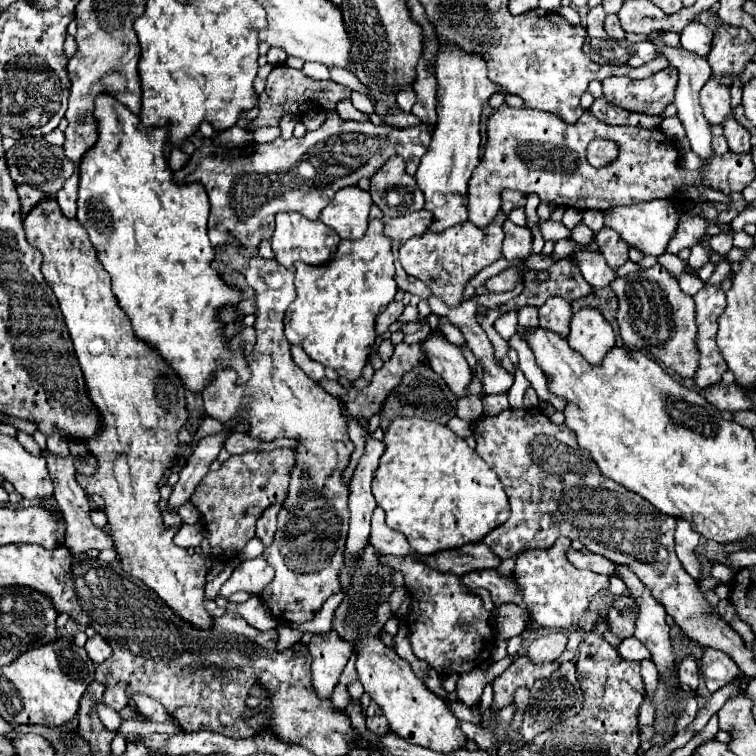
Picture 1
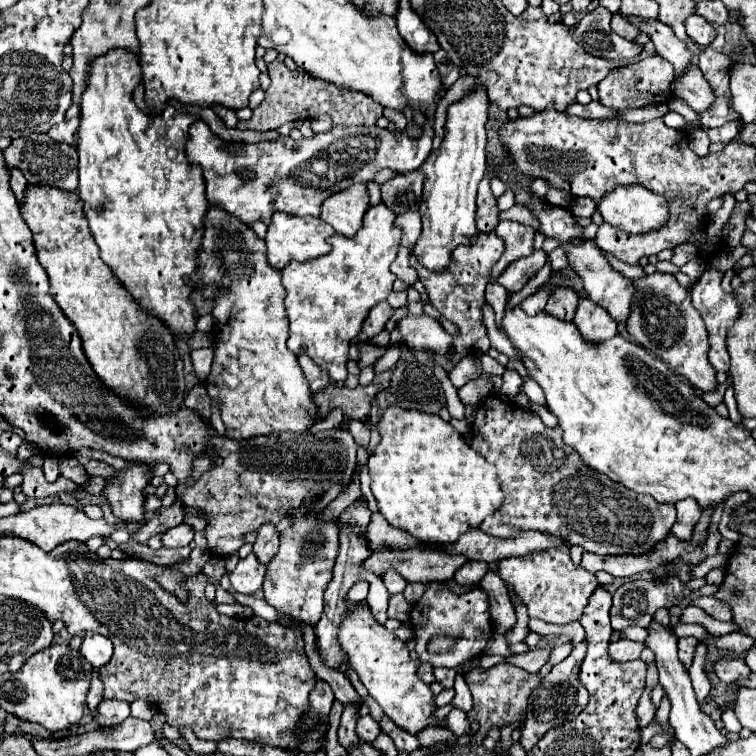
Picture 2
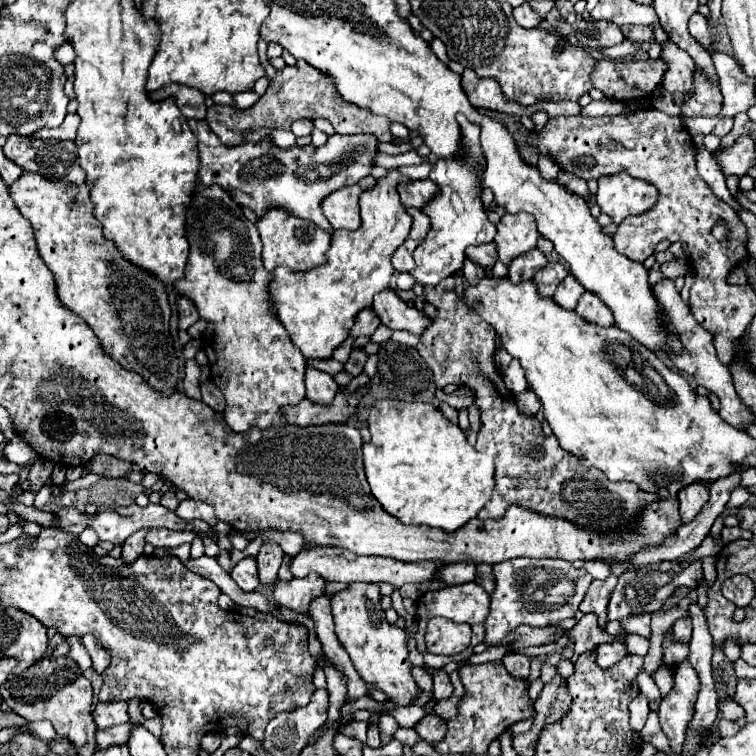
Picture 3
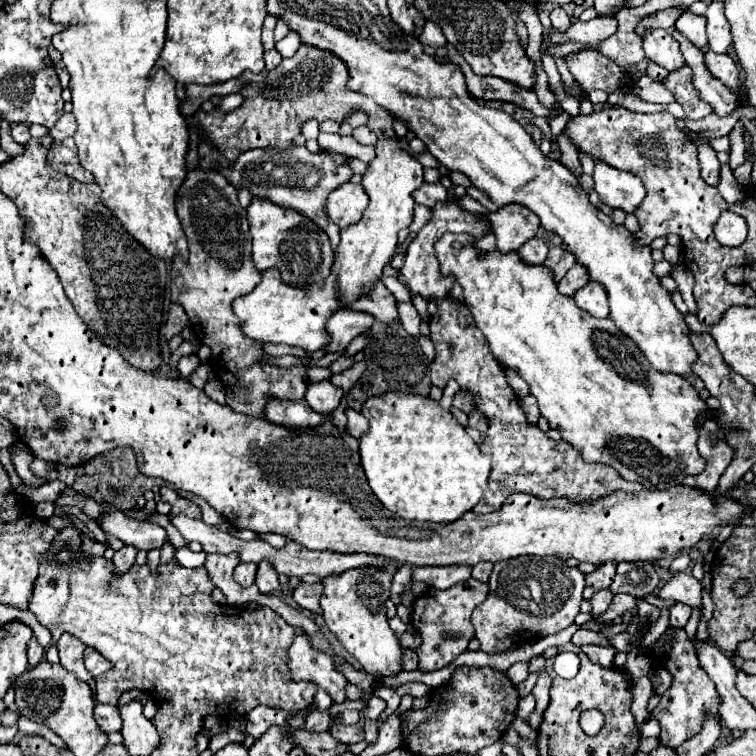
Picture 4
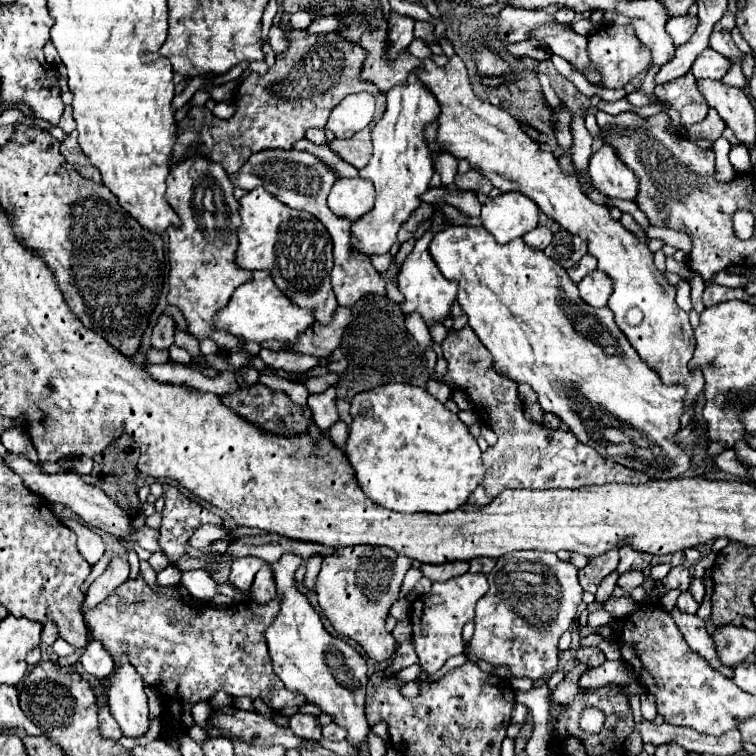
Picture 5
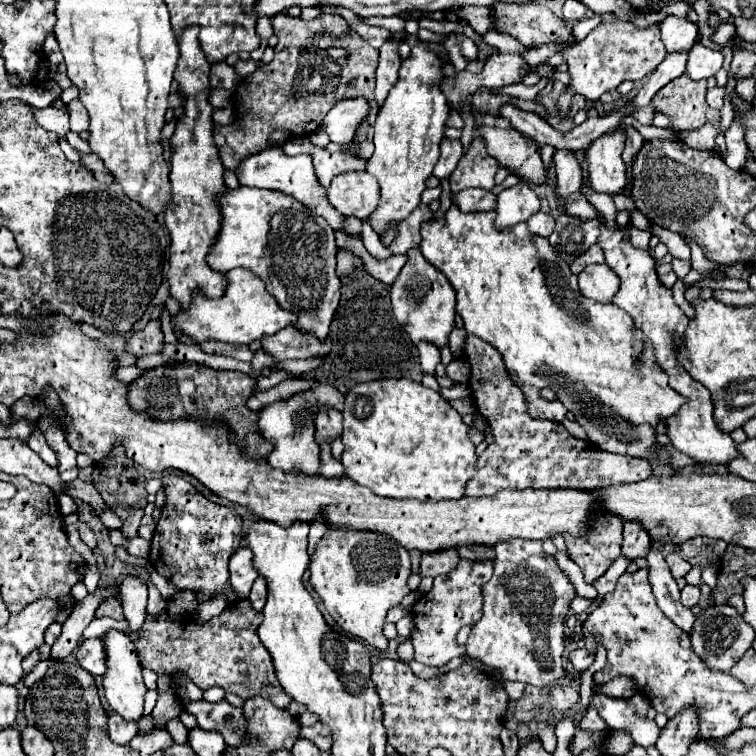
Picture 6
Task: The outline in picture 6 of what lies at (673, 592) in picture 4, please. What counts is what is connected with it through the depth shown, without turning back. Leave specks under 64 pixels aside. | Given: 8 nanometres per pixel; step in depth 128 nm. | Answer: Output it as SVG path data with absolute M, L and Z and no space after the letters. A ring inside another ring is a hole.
M670 552L670 554L666 556L666 562L668 562L668 566L670 566L674 578L686 576L688 570L690 570L690 564L688 564L688 562L678 554L678 552Z

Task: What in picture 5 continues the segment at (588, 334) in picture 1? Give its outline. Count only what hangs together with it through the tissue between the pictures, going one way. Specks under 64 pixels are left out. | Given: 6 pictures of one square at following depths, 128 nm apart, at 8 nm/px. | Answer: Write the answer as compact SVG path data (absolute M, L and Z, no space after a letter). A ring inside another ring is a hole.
M594 270L588 276L584 276L584 280L578 284L580 290L580 298L590 304L590 306L606 306L608 296L612 294L612 280L608 280L608 276L604 276L604 272Z

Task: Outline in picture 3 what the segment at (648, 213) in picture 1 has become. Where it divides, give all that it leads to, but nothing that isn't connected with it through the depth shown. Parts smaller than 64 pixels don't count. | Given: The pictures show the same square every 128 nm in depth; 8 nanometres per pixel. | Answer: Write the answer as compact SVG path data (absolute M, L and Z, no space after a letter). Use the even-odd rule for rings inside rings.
M626 172L602 176L598 180L596 204L602 208L602 212L612 216L616 224L620 224L626 216L650 210L656 198L658 190L652 184L632 178Z

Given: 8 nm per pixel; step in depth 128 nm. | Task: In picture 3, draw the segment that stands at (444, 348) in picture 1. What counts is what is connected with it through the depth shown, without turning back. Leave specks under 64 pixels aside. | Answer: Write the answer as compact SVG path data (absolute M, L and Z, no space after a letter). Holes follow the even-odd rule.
M392 288L376 294L370 308L376 312L376 316L380 316L382 324L392 330L410 330L414 334L422 334L424 328L432 322L428 316L400 300Z

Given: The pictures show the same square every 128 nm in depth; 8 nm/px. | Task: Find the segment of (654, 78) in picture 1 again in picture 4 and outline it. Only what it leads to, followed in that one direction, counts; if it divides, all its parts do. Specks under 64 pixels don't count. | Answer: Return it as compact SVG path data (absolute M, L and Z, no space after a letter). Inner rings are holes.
M586 48L582 52L564 56L564 60L568 64L568 70L572 72L578 86L584 92L604 90L610 94L618 88L618 80L622 76L620 68L600 52Z

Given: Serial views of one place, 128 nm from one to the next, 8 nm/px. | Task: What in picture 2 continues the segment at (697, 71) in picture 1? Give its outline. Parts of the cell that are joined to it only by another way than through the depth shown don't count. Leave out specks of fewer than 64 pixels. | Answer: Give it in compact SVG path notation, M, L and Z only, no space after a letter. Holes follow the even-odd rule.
M628 20L628 22L634 24L640 32L650 36L650 40L656 46L656 52L674 66L676 74L680 74L690 64L692 54L688 52L686 44L674 36L670 26L662 24L660 20L652 20L648 24L636 24L636 20Z

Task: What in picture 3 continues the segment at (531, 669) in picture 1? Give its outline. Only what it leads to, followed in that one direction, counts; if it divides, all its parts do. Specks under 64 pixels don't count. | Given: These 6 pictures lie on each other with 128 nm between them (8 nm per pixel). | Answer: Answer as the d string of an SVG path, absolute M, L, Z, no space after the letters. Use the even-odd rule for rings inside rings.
M502 662L468 664L462 666L458 672L464 684L464 696L458 702L458 714L446 720L444 740L432 744L438 754L486 754L492 740L506 732L514 722L526 720L534 714L532 702L528 698L528 680L512 678Z

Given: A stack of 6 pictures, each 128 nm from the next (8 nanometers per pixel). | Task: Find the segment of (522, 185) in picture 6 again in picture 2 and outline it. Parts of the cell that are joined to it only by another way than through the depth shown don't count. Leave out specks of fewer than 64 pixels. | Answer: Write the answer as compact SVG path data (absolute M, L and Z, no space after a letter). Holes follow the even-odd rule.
M506 220L506 222L500 222L494 230L502 240L504 240L504 254L502 258L494 264L492 268L492 275L489 283L495 282L496 278L500 276L500 272L506 270L506 266L522 256L530 256L534 252L534 228L532 226L524 226L520 222L512 222L512 220Z

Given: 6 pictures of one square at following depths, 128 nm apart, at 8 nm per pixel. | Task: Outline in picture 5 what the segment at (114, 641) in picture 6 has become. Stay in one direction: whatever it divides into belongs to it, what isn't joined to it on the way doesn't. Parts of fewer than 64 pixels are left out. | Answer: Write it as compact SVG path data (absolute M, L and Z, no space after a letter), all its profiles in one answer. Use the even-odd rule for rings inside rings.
M120 656L120 664L108 678L108 708L122 734L132 738L142 736L148 730L148 702L144 682L128 662L128 656Z

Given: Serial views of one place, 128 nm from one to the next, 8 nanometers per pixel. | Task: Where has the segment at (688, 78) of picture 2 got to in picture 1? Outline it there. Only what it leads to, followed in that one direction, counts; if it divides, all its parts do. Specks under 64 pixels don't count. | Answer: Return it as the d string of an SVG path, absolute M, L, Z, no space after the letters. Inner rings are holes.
M710 78L708 84L700 90L700 104L704 110L704 116L712 124L722 124L722 120L730 112L730 90L724 88L716 78Z

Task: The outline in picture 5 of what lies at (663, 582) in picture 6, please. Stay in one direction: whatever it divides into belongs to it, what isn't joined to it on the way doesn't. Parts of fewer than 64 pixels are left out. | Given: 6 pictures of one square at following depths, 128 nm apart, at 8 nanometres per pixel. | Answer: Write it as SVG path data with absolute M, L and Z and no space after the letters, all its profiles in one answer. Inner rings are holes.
M676 608L670 610L672 618L676 620L676 626L680 628L680 632L684 634L688 646L694 650L694 652L700 652L700 656L704 656L712 668L720 670L724 676L732 678L734 674L734 668L730 666L722 666L718 656L716 656L716 650L714 650L714 642L706 630L706 622L700 620L696 614L686 614L686 612L676 612Z

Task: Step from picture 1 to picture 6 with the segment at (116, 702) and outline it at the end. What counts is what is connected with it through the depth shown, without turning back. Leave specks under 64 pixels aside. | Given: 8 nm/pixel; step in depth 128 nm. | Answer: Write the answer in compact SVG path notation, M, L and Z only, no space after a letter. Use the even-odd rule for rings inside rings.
M112 714L108 720L108 734L116 744L130 744L130 740L138 734L138 722Z

